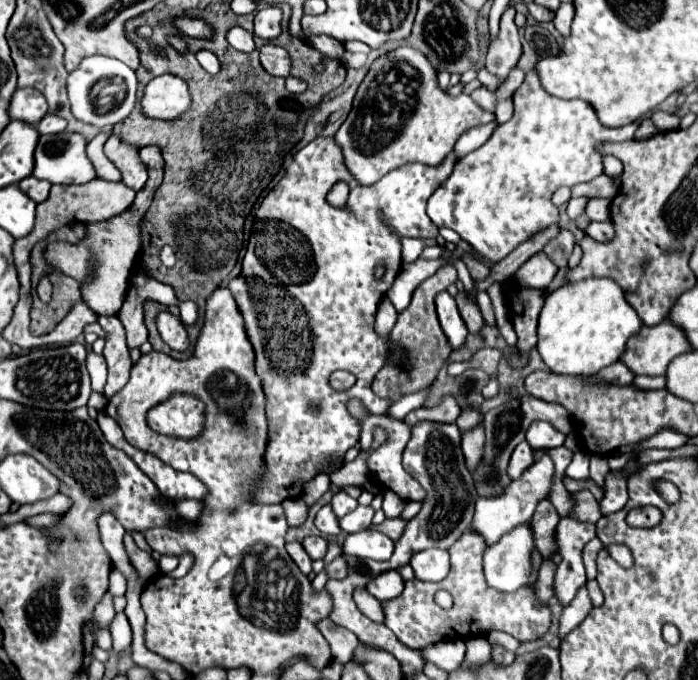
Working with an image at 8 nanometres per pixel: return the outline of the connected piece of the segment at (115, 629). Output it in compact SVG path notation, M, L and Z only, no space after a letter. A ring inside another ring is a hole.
M123 613L115 615L111 621L111 635L113 635L113 651L115 653L125 653L131 647L131 627L129 621Z

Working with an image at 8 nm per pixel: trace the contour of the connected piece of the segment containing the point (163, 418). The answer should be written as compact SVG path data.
M175 393L149 411L147 423L159 435L197 439L205 429L205 405L195 395Z

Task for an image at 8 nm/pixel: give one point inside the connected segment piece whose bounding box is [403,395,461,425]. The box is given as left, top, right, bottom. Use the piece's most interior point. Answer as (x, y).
(448, 410)

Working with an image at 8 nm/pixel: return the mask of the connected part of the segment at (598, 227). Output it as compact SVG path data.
M610 220L605 222L594 221L589 223L589 227L585 229L585 233L587 233L587 235L591 235L593 239L601 241L601 243L611 241L611 239L613 239L613 235L615 235L615 231L613 231L613 224Z

